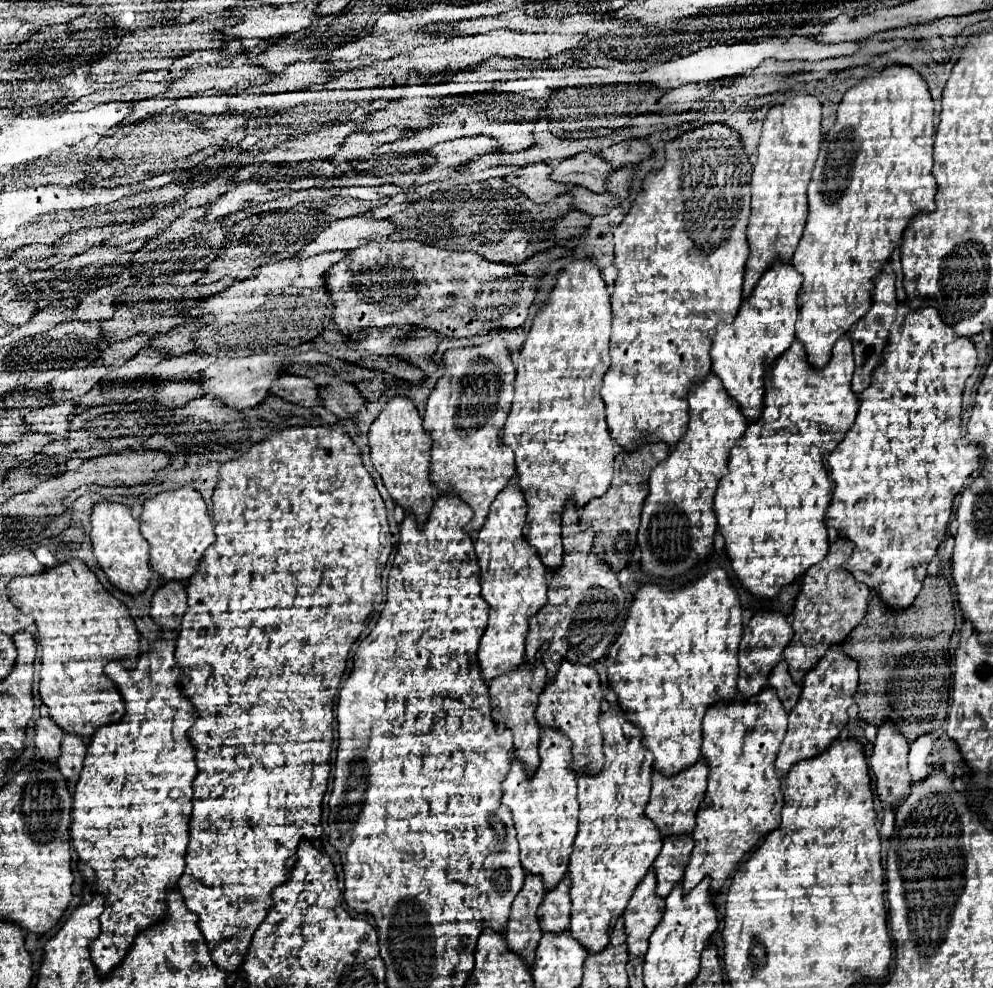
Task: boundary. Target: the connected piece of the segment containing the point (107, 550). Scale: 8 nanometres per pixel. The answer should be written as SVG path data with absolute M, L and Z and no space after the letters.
M99 502L91 514L91 542L93 554L105 572L107 580L121 592L137 596L143 594L151 580L149 568L149 544L139 532L139 522L131 516L131 510L123 504Z

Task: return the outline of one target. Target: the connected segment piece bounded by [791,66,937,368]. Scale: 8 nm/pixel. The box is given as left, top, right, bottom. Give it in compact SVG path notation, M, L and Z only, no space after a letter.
M889 66L883 72L879 72L877 76L871 76L867 80L859 82L855 88L847 90L847 94L843 96L843 102L839 104L835 126L831 128L831 132L821 142L819 160L815 164L813 178L811 178L811 184L809 184L809 216L807 216L807 226L805 226L803 238L801 238L799 246L797 246L797 252L795 252L795 256L791 260L795 270L803 276L803 286L801 286L801 294L799 294L799 304L801 306L799 306L799 318L797 318L797 340L803 344L803 350L807 354L807 362L813 368L823 368L829 362L829 358L831 358L831 348L837 342L837 338L841 338L847 332L851 332L853 324L867 314L869 304L871 304L871 294L873 294L873 288L875 288L875 278L885 268L885 264L889 262L889 258L891 258L893 250L897 248L897 244L899 244L899 240L903 236L903 230L907 228L909 220L915 214L933 212L935 210L933 198L935 198L937 186L935 186L935 178L931 174L931 168L933 168L933 134L935 134L933 100L931 100L931 94L927 90L925 80L911 66Z

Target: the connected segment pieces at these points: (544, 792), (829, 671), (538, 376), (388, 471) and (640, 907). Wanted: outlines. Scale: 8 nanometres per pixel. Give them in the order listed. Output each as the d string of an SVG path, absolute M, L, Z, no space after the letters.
M541 730L539 744L541 766L537 768L533 778L527 778L525 766L515 758L511 770L503 782L503 798L501 802L509 806L515 820L517 840L521 848L521 864L525 872L537 874L543 878L545 890L553 890L561 878L567 874L569 856L573 850L573 840L577 834L577 774L571 766L569 746L565 746L565 738L555 730Z
M841 646L829 648L829 652L825 654L825 660L821 660L821 664L817 664L805 676L801 698L789 714L789 742L785 742L785 748L781 744L781 750L775 760L775 770L779 776L787 776L793 764L819 756L831 746L833 738L837 740L839 732L849 720L847 708L853 704L853 696L857 692L857 678L859 678L857 662L847 658Z
M575 260L557 276L557 284L551 290L551 298L533 318L533 326L519 352L515 398L511 414L507 416L503 428L503 442L515 452L517 484L527 502L527 522L523 528L523 536L537 550L541 562L549 570L557 570L563 564L561 514L567 500L575 500L575 506L583 508L589 500L605 494L611 486L615 456L621 452L621 448L617 446L617 442L613 442L607 430L605 404L599 396L603 376L611 366L609 334L609 288L603 282L601 272L593 264L593 260Z
M395 396L385 404L385 410L369 428L369 448L373 468L379 472L393 502L405 512L415 514L417 524L425 524L437 498L437 488L429 482L431 436L423 430L419 410L409 398Z
M651 868L649 874L643 878L641 886L637 886L623 914L627 932L627 952L631 958L645 956L649 936L653 934L665 912L665 900L655 894L655 882L655 872Z

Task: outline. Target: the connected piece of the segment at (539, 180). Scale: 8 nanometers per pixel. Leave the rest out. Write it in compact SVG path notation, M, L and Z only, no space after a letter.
M541 162L529 164L525 168L513 168L513 172L505 180L527 196L533 196L533 202L537 204L551 202L553 198L567 194L573 188L571 184L559 184L551 180L551 166Z

